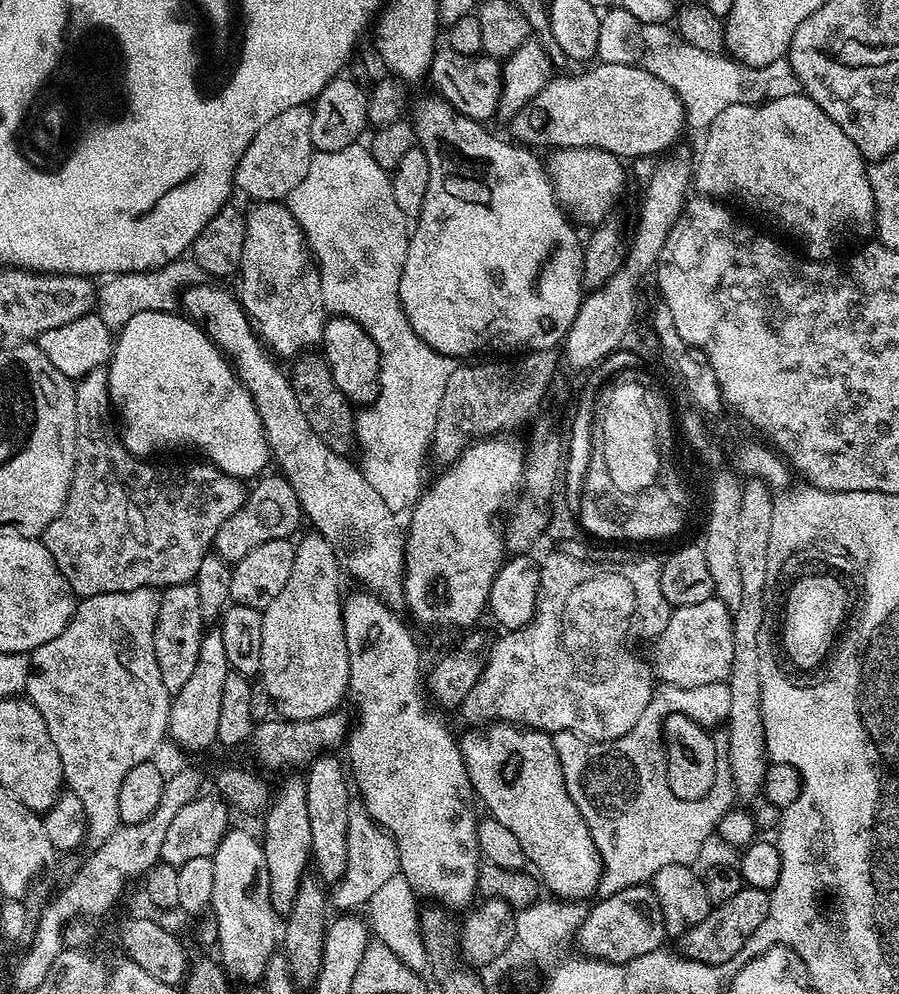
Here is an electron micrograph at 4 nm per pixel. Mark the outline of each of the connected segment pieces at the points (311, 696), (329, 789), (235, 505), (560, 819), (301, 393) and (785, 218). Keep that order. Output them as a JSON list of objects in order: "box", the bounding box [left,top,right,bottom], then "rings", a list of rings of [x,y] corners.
[{"box":[258,530,350,720],"rings":[[[308,530],[304,537],[301,535],[295,541],[296,553],[294,554],[294,570],[290,570],[290,579],[286,581],[286,587],[270,602],[270,606],[262,609],[262,662],[258,673],[263,691],[272,699],[275,711],[285,720],[309,720],[310,718],[322,718],[322,714],[330,714],[341,707],[340,704],[348,696],[348,683],[350,682],[350,654],[346,646],[346,630],[344,629],[344,605],[342,603],[342,591],[340,592],[340,576],[342,569],[340,560],[336,556],[336,548],[321,532]]]},{"box":[304,754,354,882],"rings":[[[336,754],[318,756],[307,765],[304,776],[306,811],[310,813],[310,858],[315,871],[324,882],[340,880],[346,870],[346,822],[350,818],[348,807],[354,803],[354,796],[350,791],[350,776],[342,760],[341,764]]]},{"box":[42,367,246,598],"rings":[[[107,367],[95,368],[90,370],[90,374],[79,377],[75,381],[76,386],[76,397],[74,398],[74,410],[76,411],[76,461],[74,462],[74,474],[72,475],[72,481],[70,482],[70,490],[68,491],[68,497],[66,502],[62,506],[62,510],[58,514],[58,518],[54,518],[54,522],[50,522],[50,526],[45,530],[42,542],[46,546],[46,550],[50,550],[50,554],[54,558],[54,562],[58,566],[58,570],[66,578],[66,582],[72,588],[73,593],[77,597],[83,598],[86,596],[97,596],[98,594],[110,594],[111,592],[129,592],[130,590],[138,590],[139,588],[151,588],[153,590],[163,590],[174,586],[175,584],[191,584],[195,581],[196,575],[198,574],[198,566],[202,566],[202,558],[209,555],[210,549],[216,543],[216,535],[218,530],[222,526],[222,522],[226,522],[231,516],[244,505],[246,499],[246,488],[243,488],[241,481],[235,476],[226,474],[221,468],[215,468],[214,465],[207,462],[199,462],[200,464],[152,464],[156,462],[149,462],[147,459],[130,454],[124,448],[121,437],[118,435],[117,429],[114,427],[114,412],[110,407],[110,401],[108,399],[108,369]]]},{"box":[458,722,604,902],"rings":[[[503,722],[469,728],[458,743],[473,793],[492,811],[491,819],[502,822],[518,838],[525,861],[533,864],[539,883],[545,884],[553,897],[569,902],[583,901],[584,892],[595,893],[604,864],[574,798],[566,790],[552,736]]]},{"box":[290,354,356,454],"rings":[[[304,354],[293,364],[296,365],[293,366],[292,372],[290,368],[290,379],[294,398],[298,398],[298,406],[302,409],[302,414],[306,414],[306,422],[310,422],[310,428],[332,450],[341,454],[351,453],[351,448],[353,451],[356,444],[354,408],[344,397],[342,390],[338,390],[338,382],[334,382],[334,374],[330,374],[330,366],[325,362],[323,355]]]},{"box":[694,94,876,258],"rings":[[[805,94],[790,97],[782,97],[777,100],[766,100],[760,104],[738,104],[728,106],[722,110],[703,133],[704,145],[700,148],[700,157],[697,155],[694,160],[694,184],[703,195],[713,198],[723,198],[725,201],[741,200],[748,208],[753,208],[756,212],[765,212],[768,216],[776,219],[776,224],[780,228],[785,228],[788,232],[793,232],[798,239],[804,243],[804,248],[809,257],[828,258],[843,240],[852,240],[855,236],[873,235],[874,221],[876,218],[876,203],[874,202],[874,190],[870,190],[868,181],[869,165],[864,159],[864,155],[850,142],[843,124],[831,120],[815,102]]]}]

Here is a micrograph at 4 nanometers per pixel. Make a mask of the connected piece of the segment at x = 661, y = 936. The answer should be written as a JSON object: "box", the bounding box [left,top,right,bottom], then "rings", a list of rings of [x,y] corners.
{"box":[574,884,666,964],"rings":[[[635,884],[626,890],[618,890],[618,894],[597,899],[597,904],[587,909],[574,933],[575,943],[580,943],[583,955],[624,964],[627,960],[642,958],[642,954],[661,951],[665,947],[666,933],[660,896],[650,889],[648,884]]]}

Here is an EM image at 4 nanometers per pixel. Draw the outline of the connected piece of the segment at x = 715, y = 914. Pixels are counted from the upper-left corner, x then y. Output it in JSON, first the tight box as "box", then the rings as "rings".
{"box":[679,888,770,964],"rings":[[[740,888],[738,894],[734,894],[734,898],[712,907],[706,918],[698,922],[698,926],[679,936],[679,955],[703,964],[730,962],[730,958],[734,958],[734,954],[738,954],[738,950],[746,946],[746,938],[750,938],[750,934],[754,934],[754,930],[762,926],[762,918],[766,918],[766,910],[770,910],[768,897],[769,893],[763,888]]]}

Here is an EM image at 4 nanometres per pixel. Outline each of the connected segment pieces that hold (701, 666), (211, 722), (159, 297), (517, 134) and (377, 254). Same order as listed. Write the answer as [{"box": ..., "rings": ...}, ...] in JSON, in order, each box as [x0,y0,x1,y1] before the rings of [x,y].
[{"box":[654,598,734,688],"rings":[[[715,598],[706,602],[694,602],[694,606],[673,607],[671,618],[660,631],[658,643],[664,648],[656,652],[654,672],[659,679],[661,676],[664,684],[673,684],[679,688],[693,688],[694,686],[710,686],[710,682],[725,682],[734,662],[732,609]]]},{"box":[168,626,230,752],"rings":[[[212,626],[205,631],[202,646],[198,646],[198,663],[190,679],[182,690],[172,696],[172,705],[168,715],[168,736],[176,739],[184,748],[200,752],[211,744],[217,743],[218,713],[222,711],[222,685],[226,683],[226,674],[230,671],[226,649],[222,643],[219,627]]]},{"box":[95,258,202,330],"rings":[[[181,258],[172,260],[161,268],[151,268],[149,272],[118,272],[109,276],[96,290],[95,315],[106,322],[106,326],[113,330],[119,330],[134,318],[134,314],[146,314],[147,312],[176,312],[178,297],[184,289],[201,283],[202,273],[195,260]]]},{"box":[510,62,686,158],"rings":[[[596,62],[591,66],[588,66],[593,66],[593,68],[588,68],[585,70],[585,72],[576,72],[573,74],[573,76],[553,75],[551,78],[545,81],[544,85],[540,90],[538,90],[536,96],[533,97],[531,102],[529,102],[528,105],[522,110],[518,110],[518,114],[514,114],[512,116],[510,121],[510,127],[512,127],[512,133],[510,133],[511,139],[525,146],[537,146],[536,144],[552,144],[548,146],[553,146],[555,149],[601,148],[605,152],[613,152],[616,156],[621,158],[629,158],[628,156],[652,156],[655,154],[655,152],[660,152],[659,154],[665,153],[677,143],[675,140],[679,136],[680,131],[685,131],[686,123],[683,102],[680,101],[678,94],[666,84],[660,74],[657,74],[655,71],[654,73],[647,72],[646,69],[639,68],[638,65],[639,63],[636,62],[629,64],[605,64]]]},{"box":[286,142,458,436],"rings":[[[357,142],[342,150],[316,152],[306,170],[306,178],[294,186],[286,198],[300,228],[308,238],[312,259],[320,272],[322,302],[325,313],[334,316],[348,316],[358,322],[374,338],[380,355],[380,389],[376,400],[392,400],[396,408],[396,436],[412,436],[412,432],[424,432],[424,436],[434,434],[438,422],[438,410],[442,406],[442,394],[446,394],[446,382],[458,367],[457,361],[441,352],[435,352],[414,330],[403,312],[399,298],[399,279],[402,278],[403,263],[406,262],[407,246],[410,239],[409,217],[398,210],[394,202],[392,178],[389,169],[378,166],[372,157],[371,147]]]}]

